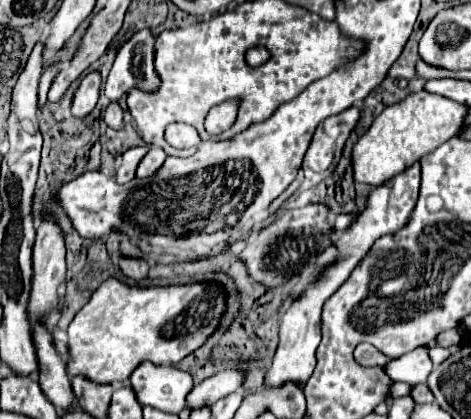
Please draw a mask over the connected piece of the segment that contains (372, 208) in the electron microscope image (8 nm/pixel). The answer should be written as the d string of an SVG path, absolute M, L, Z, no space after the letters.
M420 162L412 164L410 168L406 168L406 172L400 172L398 176L394 176L394 180L388 180L386 184L374 188L368 194L364 210L356 214L356 218L352 220L344 236L334 244L338 248L336 258L326 266L326 270L316 278L314 284L310 284L300 296L292 300L292 304L284 312L282 324L280 324L280 344L274 354L272 368L268 370L264 378L266 383L271 386L280 386L290 381L300 382L302 386L302 382L306 382L312 376L316 366L316 348L322 336L322 322L320 322L322 304L348 280L350 272L358 266L362 256L366 256L368 248L380 236L398 232L408 222L408 216L418 200L418 188L420 188Z

